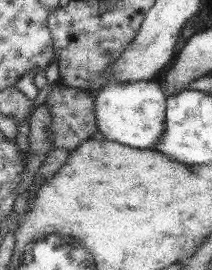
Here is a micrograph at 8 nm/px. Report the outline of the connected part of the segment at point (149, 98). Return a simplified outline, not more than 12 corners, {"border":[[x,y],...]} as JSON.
{"border":[[159,81],[95,93],[104,140],[154,149],[165,133]]}

